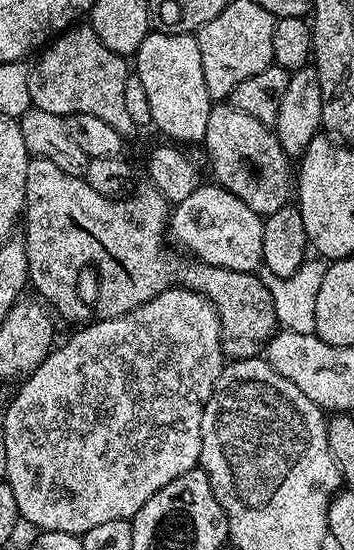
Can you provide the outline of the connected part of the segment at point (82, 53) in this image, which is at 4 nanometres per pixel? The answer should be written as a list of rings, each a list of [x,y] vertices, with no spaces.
[[[79,24],[55,36],[37,54],[36,60],[38,62],[33,62],[28,79],[33,108],[52,111],[52,115],[63,119],[71,113],[96,115],[96,119],[104,119],[104,123],[111,125],[118,133],[129,135],[135,132],[132,115],[128,115],[128,107],[124,103],[127,62],[119,53],[108,51],[89,24]]]

